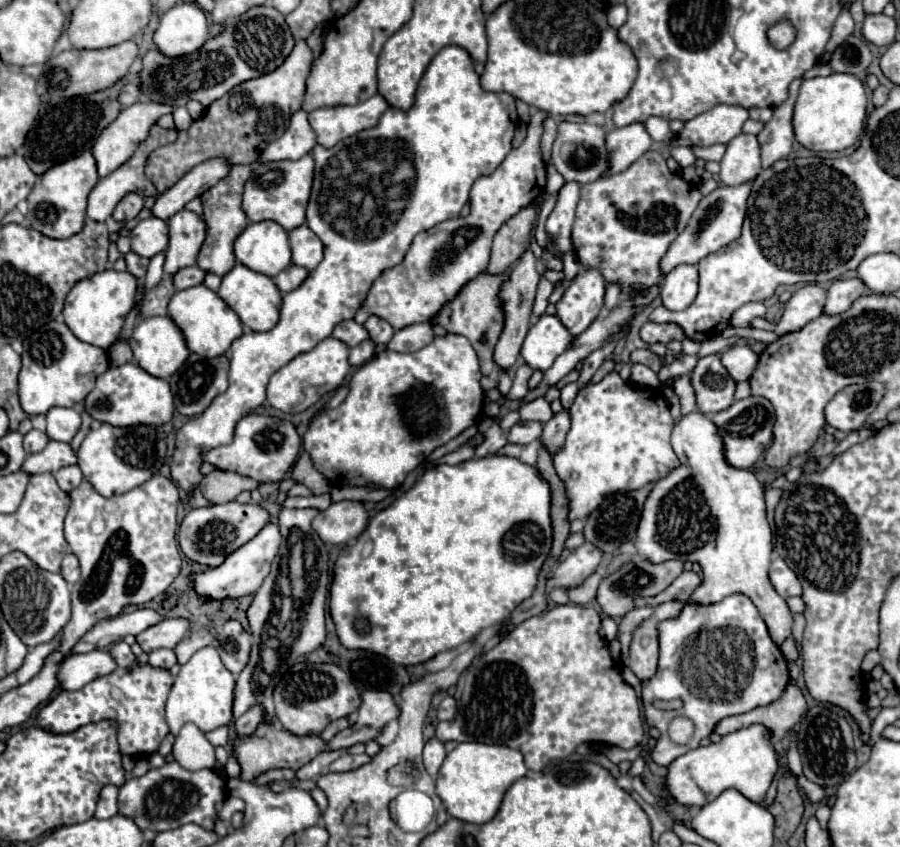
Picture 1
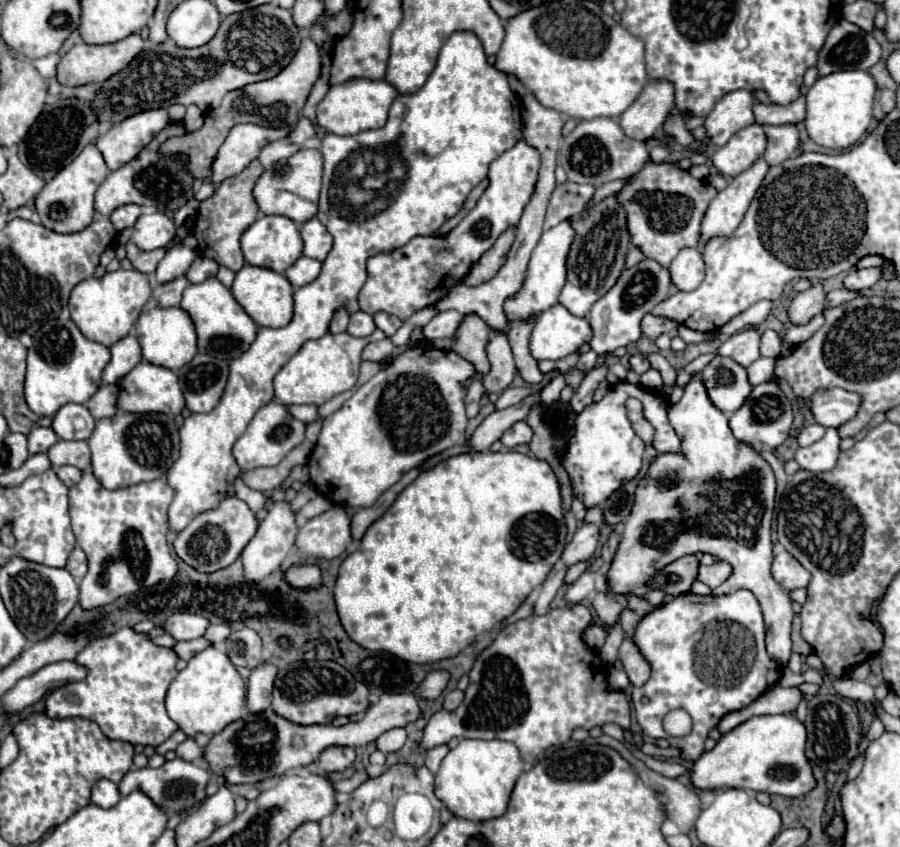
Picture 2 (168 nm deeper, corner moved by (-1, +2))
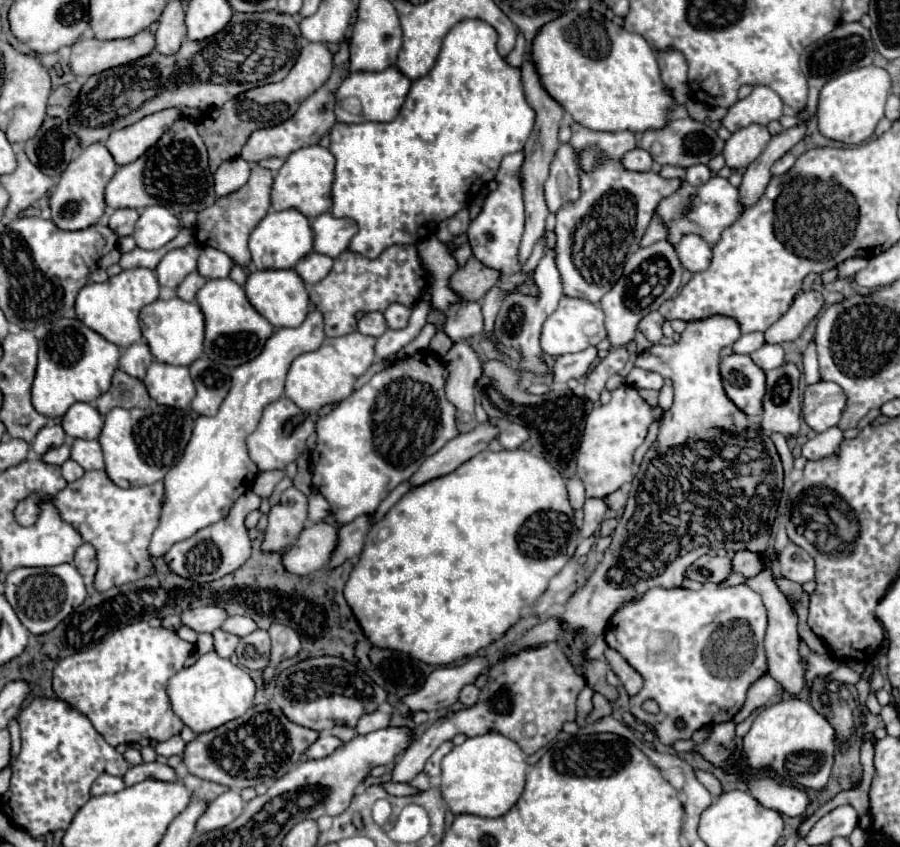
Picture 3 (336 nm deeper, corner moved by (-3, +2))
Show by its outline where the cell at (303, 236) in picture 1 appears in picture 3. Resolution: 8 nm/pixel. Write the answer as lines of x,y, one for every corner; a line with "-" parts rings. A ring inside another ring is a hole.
327,211
315,217
313,231
315,231
315,251
335,259
341,251
349,247
349,241
357,233
357,223
351,219
337,219

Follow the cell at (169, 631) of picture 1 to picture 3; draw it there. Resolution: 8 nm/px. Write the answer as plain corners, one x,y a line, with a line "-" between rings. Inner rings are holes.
203,605
199,609
187,609
183,615
183,625
189,625
197,633
213,633
227,619
227,613
217,605

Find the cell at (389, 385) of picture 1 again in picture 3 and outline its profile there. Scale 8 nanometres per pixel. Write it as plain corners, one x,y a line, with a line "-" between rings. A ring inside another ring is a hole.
431,351
399,359
317,419
311,485
327,499
337,523
371,515
399,483
409,481
427,457
457,437
455,407
445,397
443,369

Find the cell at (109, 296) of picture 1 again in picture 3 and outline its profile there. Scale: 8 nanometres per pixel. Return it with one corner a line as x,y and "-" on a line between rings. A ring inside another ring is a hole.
129,269
121,271
115,277
109,277
105,283
89,283
85,285
75,301
77,319
83,321
89,329
103,335
107,341
115,343
117,347
129,347
143,339
139,327
139,311
153,303
159,297
159,283
157,275
151,269

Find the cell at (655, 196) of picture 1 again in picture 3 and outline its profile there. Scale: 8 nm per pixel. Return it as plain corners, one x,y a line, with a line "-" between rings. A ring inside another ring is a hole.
711,177
701,187
693,187
687,181
683,181
681,189
677,193
665,197
655,209
655,213
669,227
669,241
671,243
677,243
685,233
697,233
709,245
715,245
719,241
723,229
733,225
743,215
743,211
745,211
745,207
739,199
739,187
733,187
723,177

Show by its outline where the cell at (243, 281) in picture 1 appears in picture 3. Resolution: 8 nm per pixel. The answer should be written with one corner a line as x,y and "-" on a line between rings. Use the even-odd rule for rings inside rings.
295,269
283,271
253,271
247,277
245,293
251,305
273,325
273,327
297,327
305,321
311,311
309,293
305,289
305,281
295,273

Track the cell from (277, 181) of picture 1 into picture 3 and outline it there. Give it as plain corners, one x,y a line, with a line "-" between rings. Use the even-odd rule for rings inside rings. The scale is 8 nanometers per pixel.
311,145
297,149
279,169
271,189
271,203
275,211
283,209
299,209
307,217
317,217
331,209
331,185
335,179
335,157
329,149
321,145

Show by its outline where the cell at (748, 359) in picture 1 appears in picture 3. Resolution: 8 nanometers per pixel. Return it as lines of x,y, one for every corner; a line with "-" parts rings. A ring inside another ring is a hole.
747,333
747,335
741,335
735,345
733,345
733,351
735,353
753,353
755,349
763,347
765,345
765,339
763,339
763,333

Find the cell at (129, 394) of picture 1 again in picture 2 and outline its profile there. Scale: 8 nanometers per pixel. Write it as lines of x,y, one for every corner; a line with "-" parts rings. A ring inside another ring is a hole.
141,361
135,369
131,369
119,383
119,393
117,393
117,409
125,411
125,413
173,413
173,415
179,415
181,409
185,407
185,399
183,399
183,393
181,393
181,387
179,387
179,381
177,381
177,375
171,371
171,369
165,369
165,367
157,367
157,365
151,365
147,361

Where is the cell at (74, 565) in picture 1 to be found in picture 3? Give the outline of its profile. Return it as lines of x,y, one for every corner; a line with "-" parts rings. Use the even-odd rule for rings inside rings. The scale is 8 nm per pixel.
83,543
83,545
77,549
77,553
75,553
73,565
77,567
77,571
79,571
83,577
87,577
87,579
95,577
95,573
97,573
97,555
95,555
95,547
89,545
89,543

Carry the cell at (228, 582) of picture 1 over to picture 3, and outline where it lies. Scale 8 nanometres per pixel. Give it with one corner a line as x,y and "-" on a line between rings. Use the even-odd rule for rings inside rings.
289,487
281,495
281,503
271,507
269,525
265,529
263,551
283,551
287,545
293,545
303,527
307,525
307,497

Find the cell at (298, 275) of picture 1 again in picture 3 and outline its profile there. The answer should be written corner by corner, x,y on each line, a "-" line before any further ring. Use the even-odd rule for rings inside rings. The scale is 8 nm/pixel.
307,253
307,257
303,257
297,265
295,265
295,271
301,275
301,279
307,283
307,285
313,285
317,281
321,281
333,267
333,259
327,257
327,255
321,255
321,253

